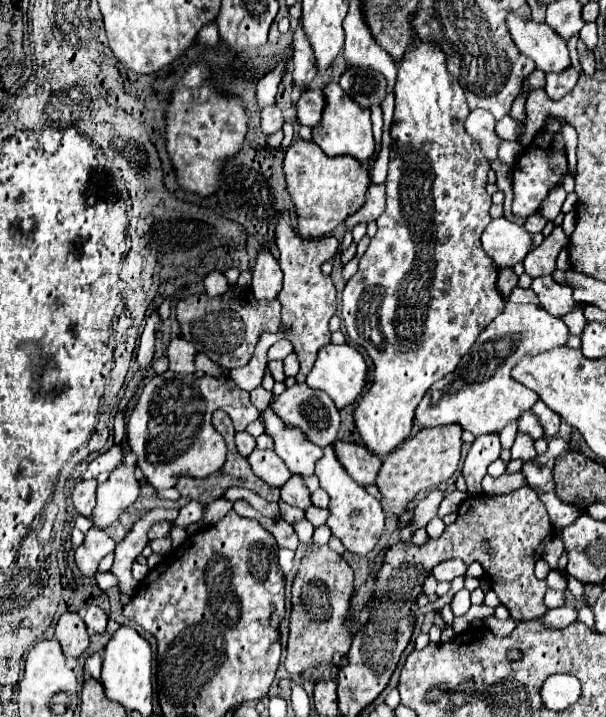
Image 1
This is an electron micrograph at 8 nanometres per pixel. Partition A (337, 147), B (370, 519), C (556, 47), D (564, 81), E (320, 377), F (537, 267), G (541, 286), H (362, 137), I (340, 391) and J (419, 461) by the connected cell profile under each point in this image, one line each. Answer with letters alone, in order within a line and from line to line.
A H
B
C
D
E I
F
G
J

